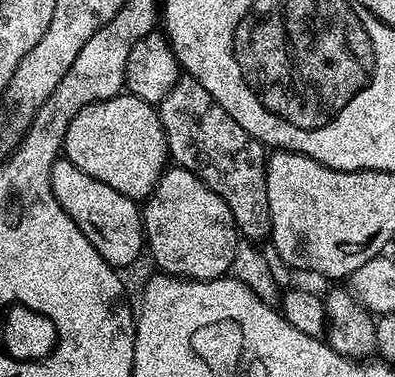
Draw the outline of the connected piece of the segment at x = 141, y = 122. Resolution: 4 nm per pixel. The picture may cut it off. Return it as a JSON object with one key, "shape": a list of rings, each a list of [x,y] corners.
{"shape":[[[126,91],[77,111],[65,131],[61,153],[93,179],[109,183],[113,191],[121,191],[121,195],[132,197],[137,203],[151,196],[169,165],[167,140],[158,108]]]}

